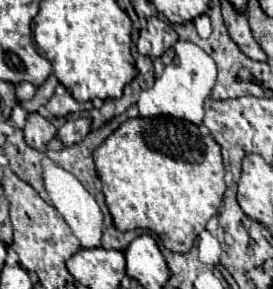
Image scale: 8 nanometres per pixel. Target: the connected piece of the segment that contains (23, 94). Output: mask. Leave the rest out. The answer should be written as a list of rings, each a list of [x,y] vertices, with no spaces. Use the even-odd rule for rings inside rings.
[[[22,82],[22,84],[16,86],[16,98],[18,98],[18,102],[30,100],[34,96],[34,92],[36,92],[36,86],[30,84],[30,82]]]

